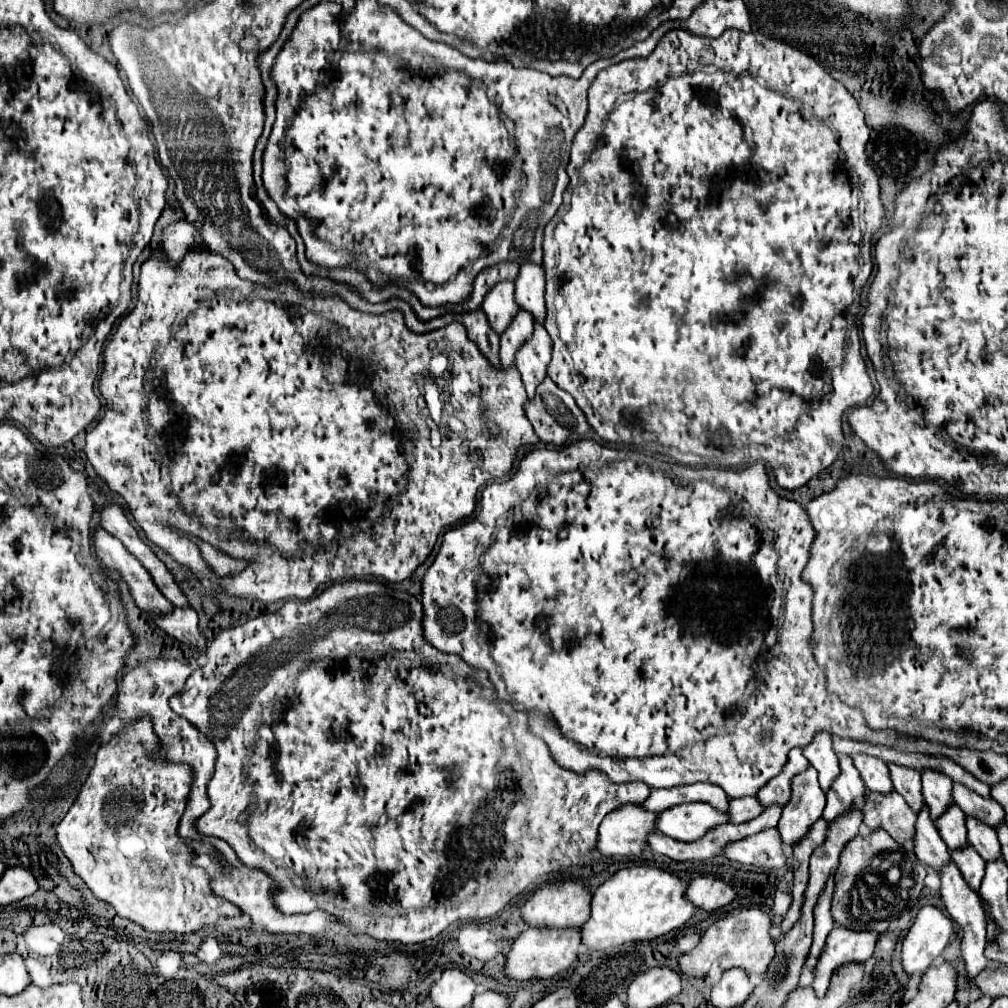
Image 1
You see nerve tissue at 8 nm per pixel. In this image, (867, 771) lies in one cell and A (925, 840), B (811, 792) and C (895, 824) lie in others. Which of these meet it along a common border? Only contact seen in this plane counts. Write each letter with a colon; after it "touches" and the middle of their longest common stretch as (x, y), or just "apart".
A: apart
B: apart
C: touches (879, 793)

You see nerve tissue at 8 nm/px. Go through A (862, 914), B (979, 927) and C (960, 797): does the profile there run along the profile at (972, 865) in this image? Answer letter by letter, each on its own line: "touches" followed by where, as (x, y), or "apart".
A: apart
B: touches (963, 877)
C: apart

